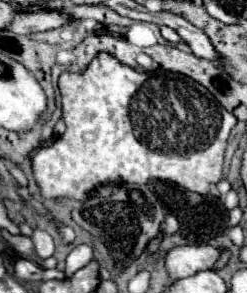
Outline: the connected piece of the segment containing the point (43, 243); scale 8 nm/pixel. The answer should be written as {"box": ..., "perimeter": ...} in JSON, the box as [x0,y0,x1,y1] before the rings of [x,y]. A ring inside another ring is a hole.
{"box":[33,228,55,258],"perimeter":[[[35,228],[35,230],[33,230],[33,242],[35,242],[37,256],[41,256],[41,258],[51,256],[51,254],[53,254],[53,250],[55,250],[55,246],[53,246],[53,238],[51,238],[47,232],[39,230],[39,228]]]}

